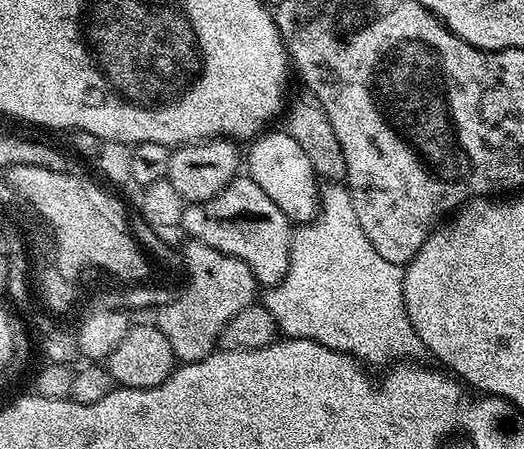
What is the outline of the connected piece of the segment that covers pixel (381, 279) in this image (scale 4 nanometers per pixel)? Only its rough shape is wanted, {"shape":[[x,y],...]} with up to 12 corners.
{"shape":[[347,186],[292,232],[262,306],[281,336],[387,368],[425,354],[405,268]]}

